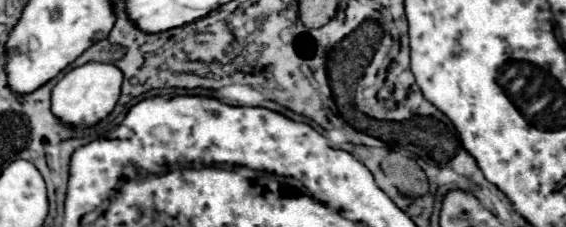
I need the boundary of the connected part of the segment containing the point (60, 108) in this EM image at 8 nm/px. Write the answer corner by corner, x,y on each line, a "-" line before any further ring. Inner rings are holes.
87,62
79,68
69,70
53,88
51,92
51,112
55,118
59,118
63,124
75,128
75,130
87,130
101,122
117,104
119,92
121,92
123,74
113,64
101,64
101,62

